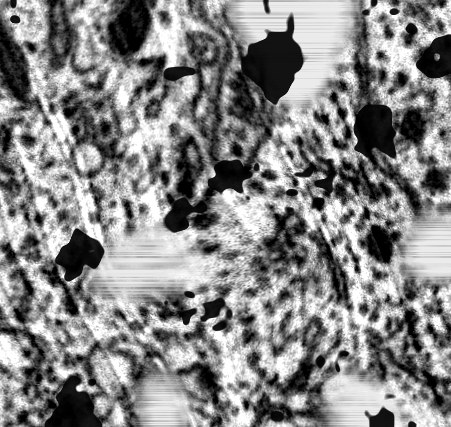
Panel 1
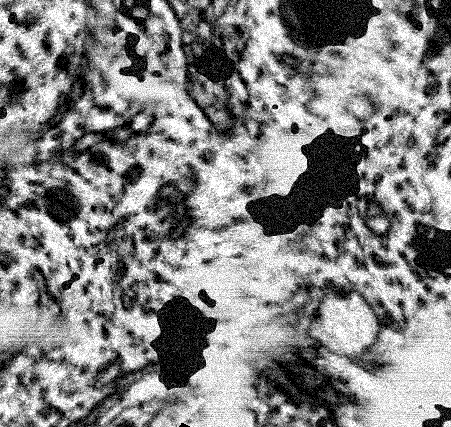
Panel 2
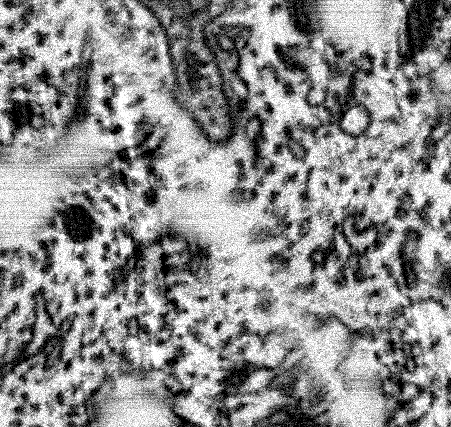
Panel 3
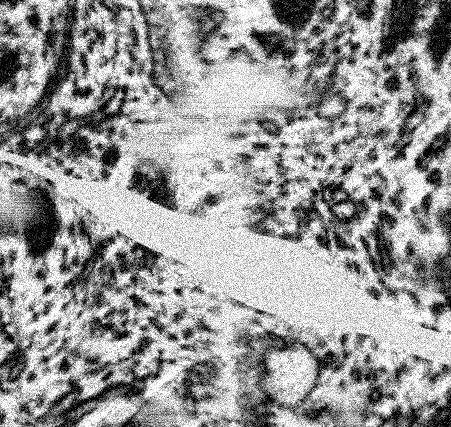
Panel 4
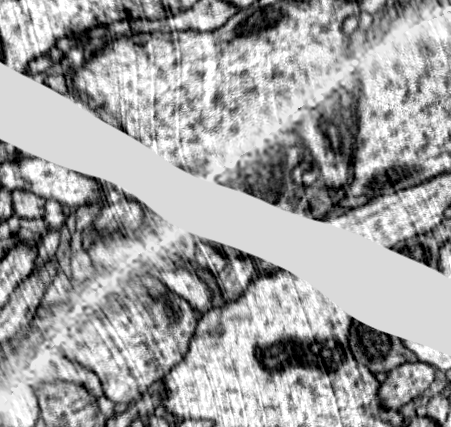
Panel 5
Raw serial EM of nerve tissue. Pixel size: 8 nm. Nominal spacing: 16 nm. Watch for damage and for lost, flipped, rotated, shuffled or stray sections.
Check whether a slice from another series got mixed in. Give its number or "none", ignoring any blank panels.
5

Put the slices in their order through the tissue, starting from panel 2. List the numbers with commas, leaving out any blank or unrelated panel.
2, 4, 3, 1

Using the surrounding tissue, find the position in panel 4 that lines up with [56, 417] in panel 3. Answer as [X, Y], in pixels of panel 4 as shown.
[22, 426]

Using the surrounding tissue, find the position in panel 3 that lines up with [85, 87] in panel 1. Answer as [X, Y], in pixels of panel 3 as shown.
[352, 51]

